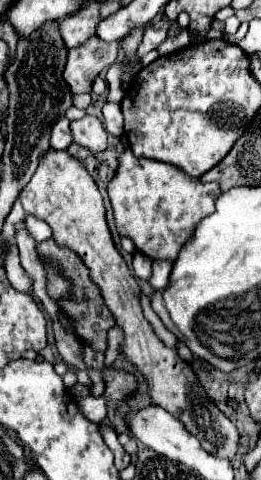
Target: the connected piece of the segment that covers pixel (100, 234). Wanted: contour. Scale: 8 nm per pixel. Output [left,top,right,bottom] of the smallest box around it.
[20,150,240,464]

